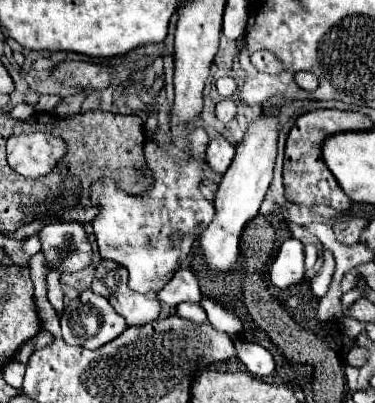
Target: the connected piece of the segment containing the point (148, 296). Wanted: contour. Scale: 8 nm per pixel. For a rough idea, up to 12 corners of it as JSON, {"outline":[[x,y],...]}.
{"outline":[[113,260],[95,268],[91,290],[129,326],[159,316],[157,292],[135,292]]}

